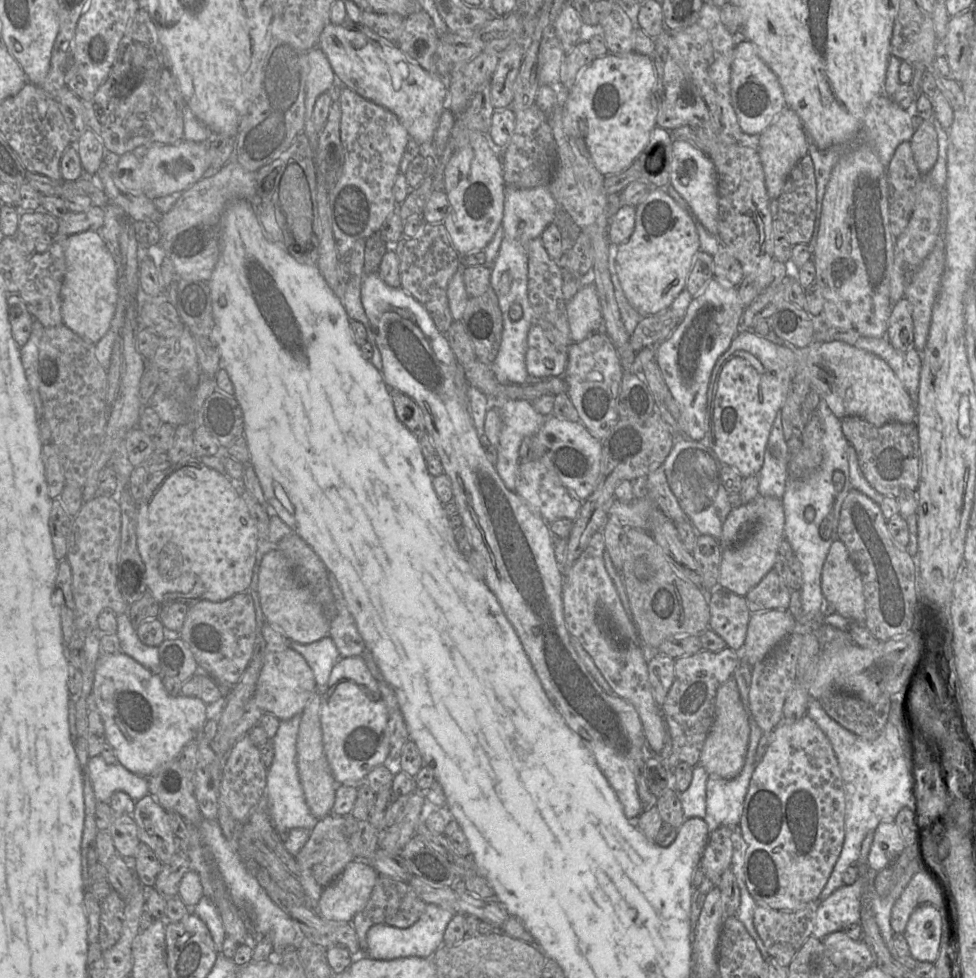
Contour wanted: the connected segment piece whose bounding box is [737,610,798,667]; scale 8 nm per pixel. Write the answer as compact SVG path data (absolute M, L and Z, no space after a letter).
M768 610L753 613L748 624L741 652L749 666L767 657L790 633L798 630L798 622L788 610Z

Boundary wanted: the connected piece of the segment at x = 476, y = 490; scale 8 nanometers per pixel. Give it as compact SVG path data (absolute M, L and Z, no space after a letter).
M377 272L366 274L362 281L361 286L361 302L365 309L366 315L369 319L369 324L371 330L376 340L376 344L380 350L383 367L382 375L390 390L398 390L409 397L411 397L420 407L425 421L426 432L429 434L435 450L440 457L444 473L449 477L452 484L453 501L457 505L457 513L462 518L463 526L467 529L470 537L470 543L472 548L478 552L485 561L485 582L490 589L490 591L497 598L506 618L513 626L523 649L535 671L537 677L540 680L542 688L544 689L548 699L554 706L554 708L561 714L564 718L568 727L574 731L583 741L585 746L591 751L597 766L600 771L608 781L610 787L616 794L619 800L625 817L630 821L635 821L639 815L644 811L642 803L639 798L637 791L636 781L633 773L633 764L635 758L639 753L644 753L645 747L645 736L642 728L642 723L640 721L639 715L635 707L627 700L618 697L616 695L607 694L594 680L591 674L588 672L583 662L575 652L574 648L570 643L570 634L566 628L564 614L563 614L563 600L562 600L562 589L563 589L563 571L555 558L554 545L550 541L550 529L548 523L542 518L540 513L528 504L524 499L522 499L516 492L510 491L506 488L503 480L498 475L495 465L493 465L487 458L486 453L481 446L479 437L476 433L476 429L472 422L472 416L470 414L470 408L468 405L468 395L457 387L455 383L456 368L458 361L449 345L448 339L445 334L442 334L437 329L434 321L432 320L430 314L425 309L425 307L418 302L412 295L405 292L402 288L393 288L385 284L385 282L380 278Z

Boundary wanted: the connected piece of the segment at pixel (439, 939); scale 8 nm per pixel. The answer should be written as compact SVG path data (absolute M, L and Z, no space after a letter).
M426 904L418 921L408 928L401 929L385 924L373 925L367 933L365 955L376 960L392 960L411 956L431 958L443 944L444 932L452 917L453 913L450 910L435 904Z

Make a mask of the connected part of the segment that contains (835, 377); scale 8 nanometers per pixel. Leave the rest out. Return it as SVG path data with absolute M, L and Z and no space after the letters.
M741 328L732 340L730 347L718 358L712 370L707 391L707 432L704 438L704 443L713 450L723 465L732 467L743 478L750 475L757 475L759 473L763 464L764 452L775 416L788 396L788 387L796 373L805 374L807 376L810 381L810 388L818 393L820 399L823 398L826 401L829 409L839 419L846 416L859 416L876 427L883 426L892 421L903 424L916 422L916 407L909 394L889 365L877 355L839 340L832 340L830 342L812 342L804 348L797 348L787 344L775 344L769 341L765 336L759 336L752 329Z

